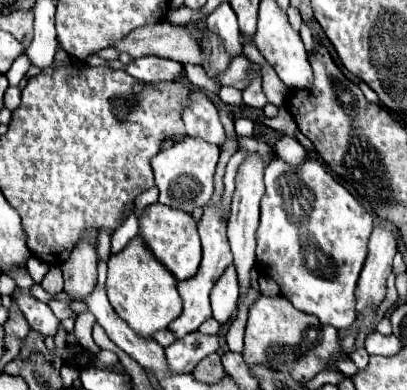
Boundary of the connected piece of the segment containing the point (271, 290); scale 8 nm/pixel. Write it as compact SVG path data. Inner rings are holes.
M260 276L258 284L261 294L265 296L275 296L280 293L279 286L271 277Z

